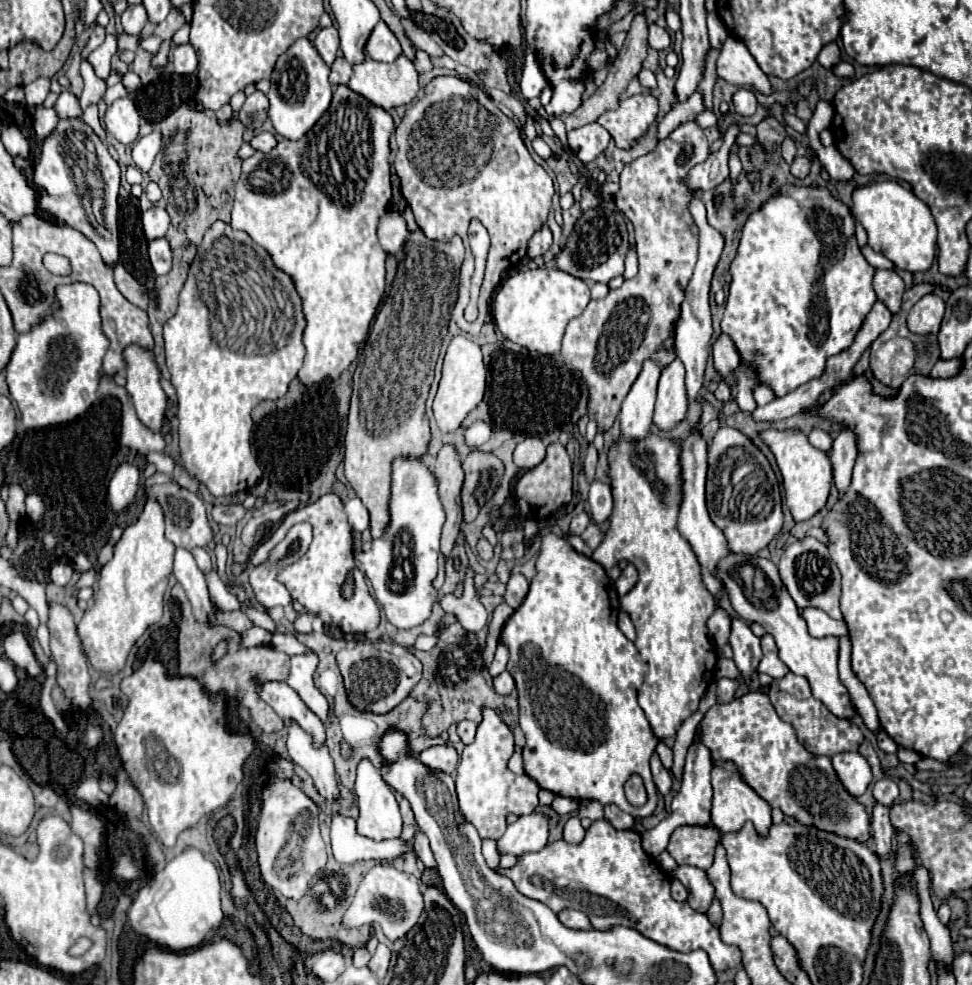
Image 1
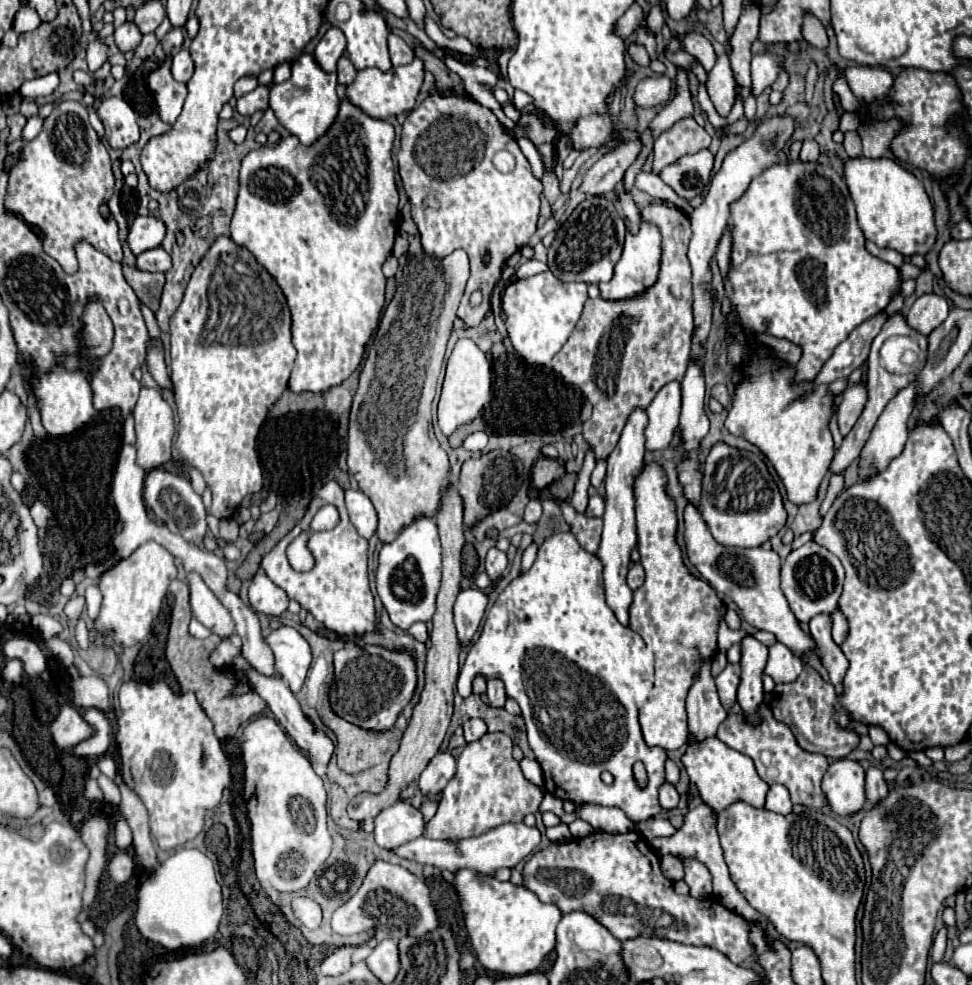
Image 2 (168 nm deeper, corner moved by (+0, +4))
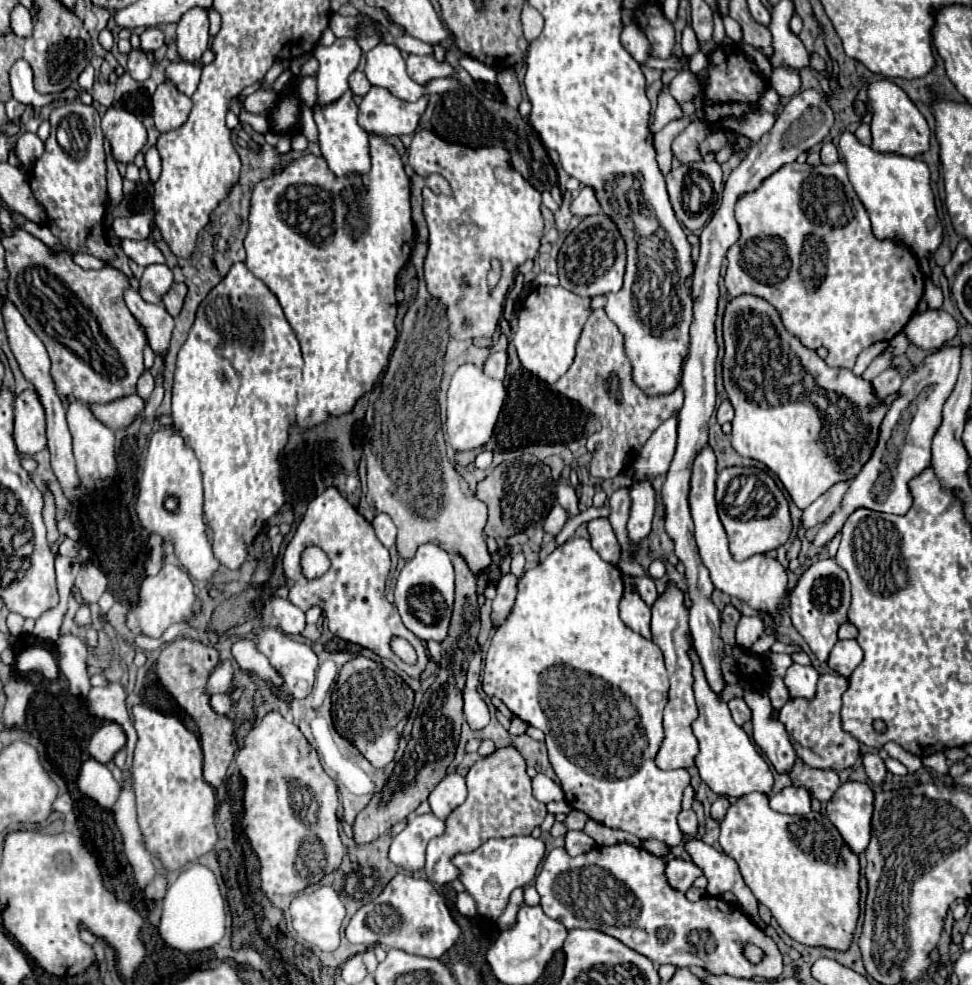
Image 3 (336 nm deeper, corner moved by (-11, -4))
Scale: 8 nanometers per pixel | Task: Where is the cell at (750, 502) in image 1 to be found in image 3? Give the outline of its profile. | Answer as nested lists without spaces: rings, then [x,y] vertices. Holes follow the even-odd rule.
[[[726,467],[716,477],[718,515],[730,541],[730,553],[736,561],[744,561],[756,553],[774,551],[784,545],[792,531],[788,501],[776,481],[756,467]]]

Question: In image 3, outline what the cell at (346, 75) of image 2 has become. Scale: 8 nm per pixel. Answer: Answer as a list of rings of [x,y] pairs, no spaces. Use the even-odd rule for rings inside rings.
[[[354,71],[352,75],[350,75],[350,91],[354,93],[354,95],[366,95],[368,91],[370,91],[370,81],[366,79],[366,75],[362,73],[362,71]]]

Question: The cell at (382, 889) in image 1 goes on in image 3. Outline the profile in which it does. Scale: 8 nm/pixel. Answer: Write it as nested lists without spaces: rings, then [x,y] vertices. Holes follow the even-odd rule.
[[[398,873],[384,887],[376,901],[360,907],[346,927],[346,939],[350,943],[376,945],[384,943],[394,949],[402,949],[420,957],[442,957],[458,939],[460,927],[452,919],[444,899],[432,887],[430,881],[412,877],[408,873]]]

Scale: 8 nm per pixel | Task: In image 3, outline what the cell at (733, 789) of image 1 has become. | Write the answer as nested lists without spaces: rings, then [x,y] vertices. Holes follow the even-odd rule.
[[[694,649],[690,651],[690,655],[694,661],[694,693],[696,693],[698,713],[700,713],[698,719],[692,723],[692,731],[700,745],[700,751],[698,751],[694,763],[696,763],[696,769],[702,777],[702,781],[716,795],[722,795],[722,797],[744,797],[752,791],[770,795],[770,791],[774,787],[774,779],[772,779],[772,771],[770,771],[768,763],[756,751],[756,747],[748,739],[748,735],[744,733],[744,729],[732,721],[728,705],[710,691],[710,687],[704,679],[702,665],[698,663]]]

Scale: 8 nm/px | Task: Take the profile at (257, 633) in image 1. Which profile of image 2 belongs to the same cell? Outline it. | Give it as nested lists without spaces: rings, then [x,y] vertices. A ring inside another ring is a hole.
[[[233,635],[229,641],[221,641],[209,657],[211,665],[215,669],[225,669],[229,665],[229,661],[233,659],[233,653],[237,653],[239,647],[241,647],[241,637],[237,637],[237,635]]]

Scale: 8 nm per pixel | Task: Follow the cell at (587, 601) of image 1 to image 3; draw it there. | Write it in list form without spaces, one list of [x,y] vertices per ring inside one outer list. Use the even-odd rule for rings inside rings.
[[[570,539],[564,545],[556,547],[538,567],[530,569],[524,573],[524,577],[518,581],[518,597],[512,613],[508,615],[508,621],[500,625],[492,637],[490,649],[484,659],[484,671],[482,671],[482,689],[490,697],[498,697],[516,717],[526,721],[528,725],[538,727],[546,735],[546,747],[548,747],[548,759],[552,763],[552,769],[558,775],[558,781],[562,785],[566,803],[572,809],[578,809],[586,813],[590,819],[612,827],[612,829],[622,829],[628,831],[642,841],[646,839],[658,839],[664,841],[668,847],[674,847],[682,843],[684,835],[676,823],[676,815],[680,813],[680,801],[682,801],[682,791],[686,785],[690,785],[690,775],[686,769],[676,769],[676,771],[660,771],[654,765],[654,757],[658,753],[658,747],[662,743],[664,731],[662,731],[662,711],[668,703],[668,673],[664,667],[662,651],[656,643],[652,643],[646,637],[640,637],[632,629],[628,629],[620,617],[618,617],[618,601],[624,593],[622,585],[622,573],[616,565],[606,563],[590,545],[588,539]]]

